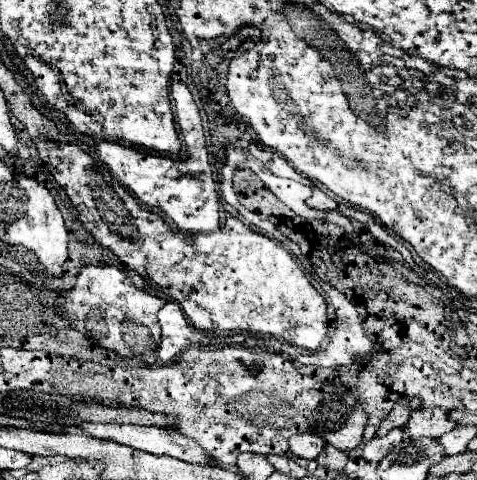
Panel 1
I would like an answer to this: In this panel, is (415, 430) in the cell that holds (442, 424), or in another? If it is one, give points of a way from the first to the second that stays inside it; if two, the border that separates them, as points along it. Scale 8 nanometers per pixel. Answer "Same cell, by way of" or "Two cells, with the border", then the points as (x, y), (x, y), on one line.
Same cell, by way of (428, 430)

